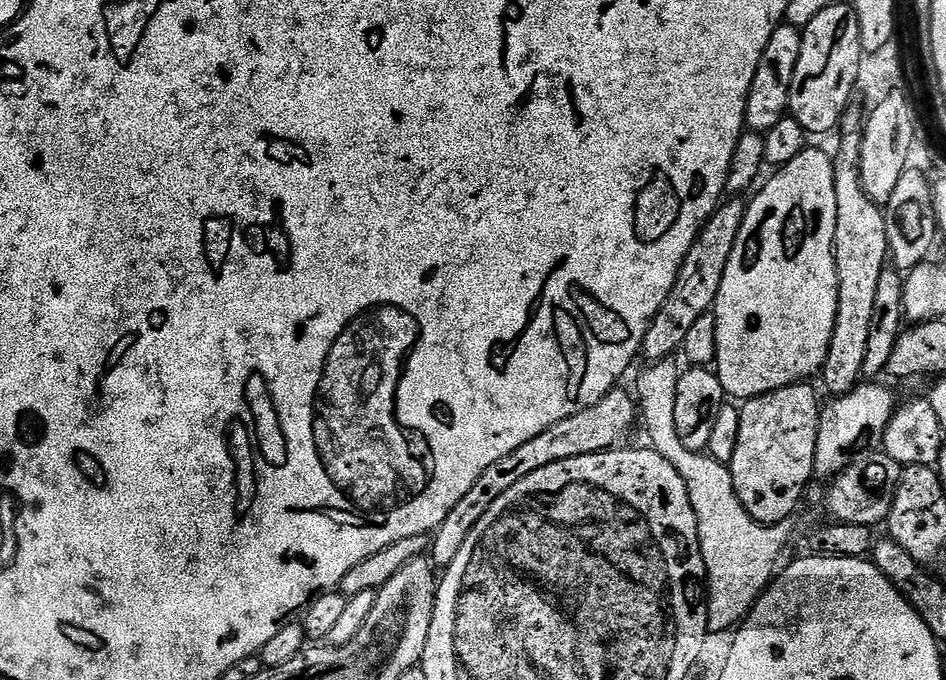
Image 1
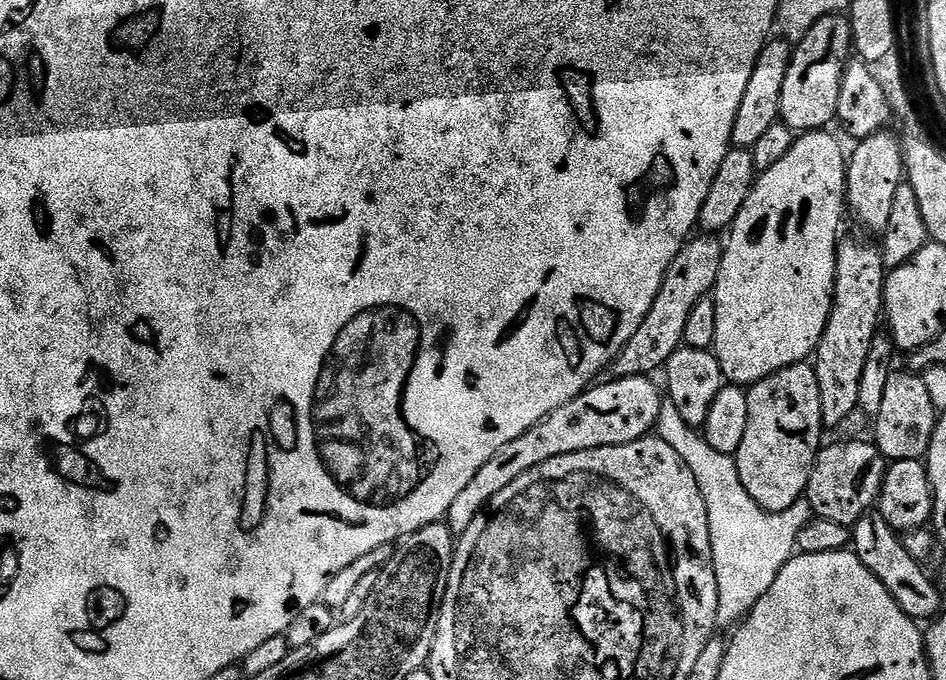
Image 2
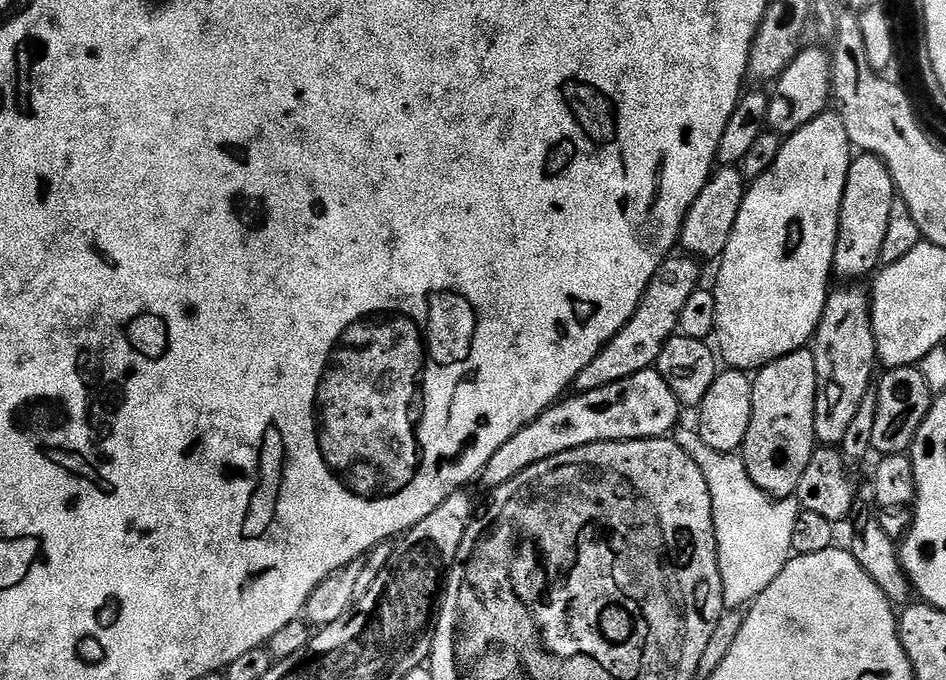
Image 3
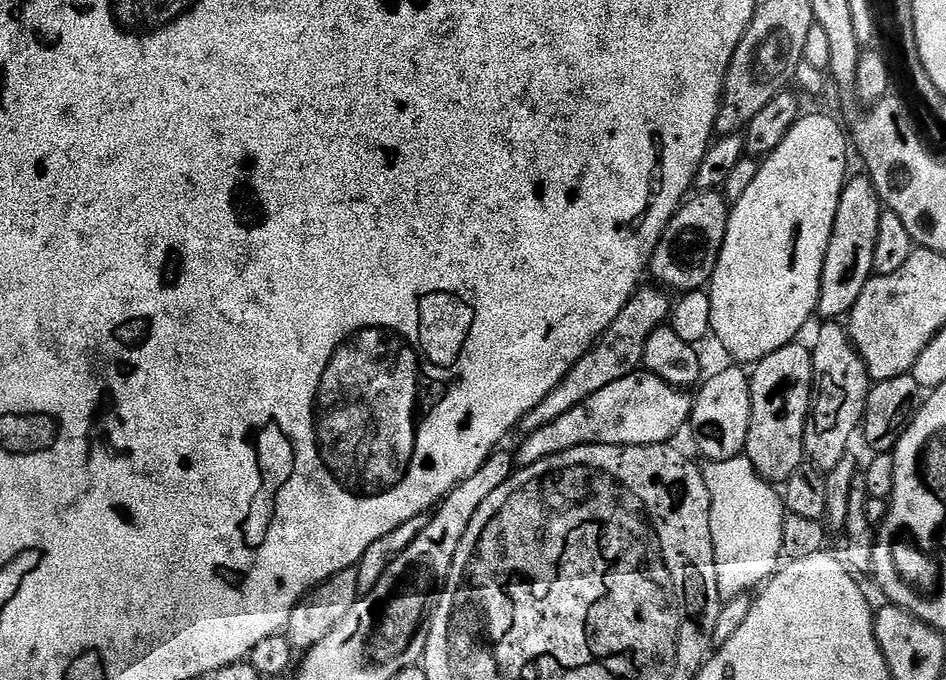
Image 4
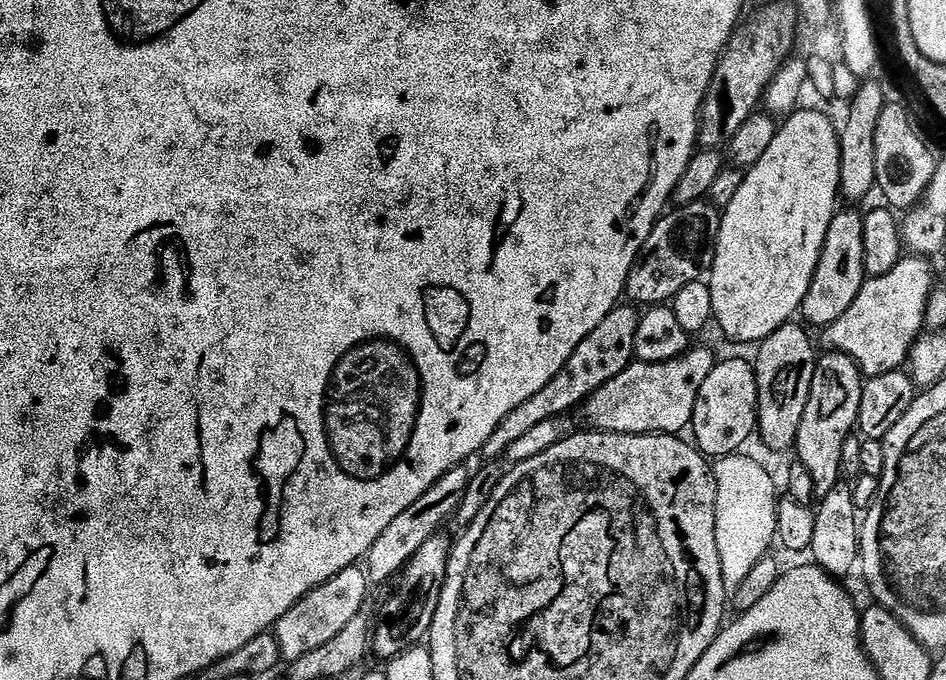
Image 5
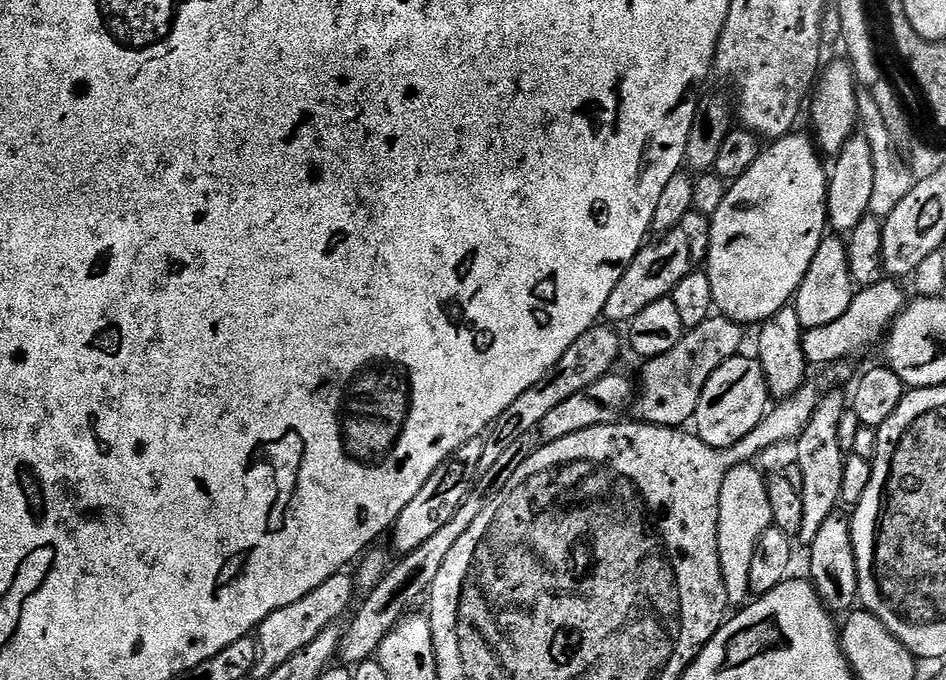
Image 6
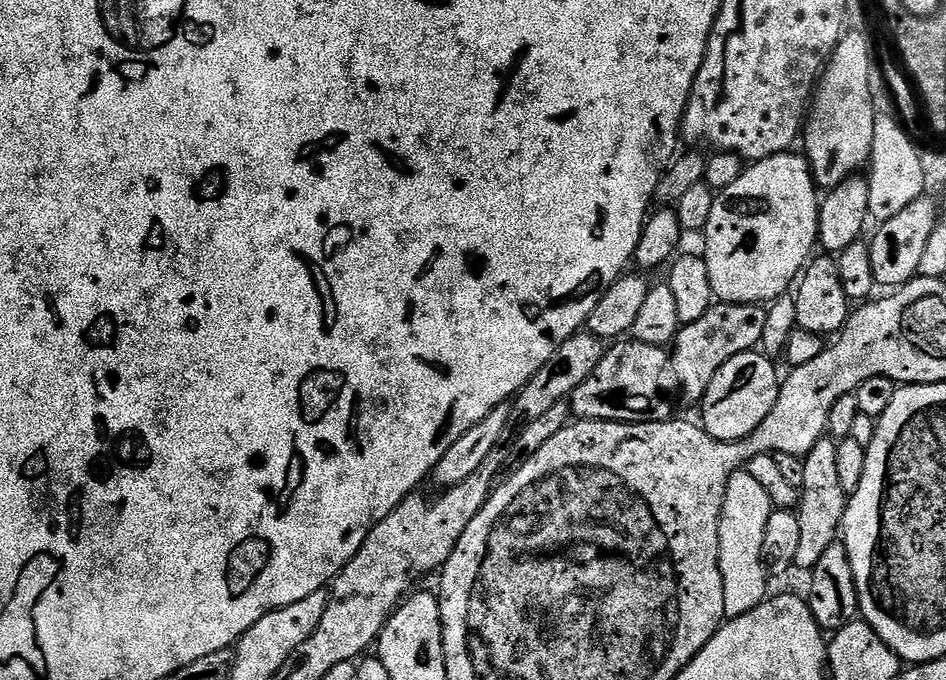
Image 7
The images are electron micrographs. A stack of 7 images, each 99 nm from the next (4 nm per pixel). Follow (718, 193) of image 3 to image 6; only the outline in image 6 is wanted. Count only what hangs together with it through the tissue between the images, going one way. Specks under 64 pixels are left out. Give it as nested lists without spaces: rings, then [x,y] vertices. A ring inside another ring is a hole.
[[[693,210],[686,214],[686,218],[682,218],[682,222],[678,222],[678,226],[674,226],[674,230],[663,233],[657,239],[660,240],[657,244],[649,243],[641,248],[640,253],[622,274],[622,278],[618,278],[618,286],[610,290],[610,299],[606,301],[603,319],[609,325],[624,326],[635,316],[642,314],[642,310],[646,310],[650,302],[669,299],[674,286],[678,286],[682,278],[697,271],[707,261],[711,229],[711,219]]]

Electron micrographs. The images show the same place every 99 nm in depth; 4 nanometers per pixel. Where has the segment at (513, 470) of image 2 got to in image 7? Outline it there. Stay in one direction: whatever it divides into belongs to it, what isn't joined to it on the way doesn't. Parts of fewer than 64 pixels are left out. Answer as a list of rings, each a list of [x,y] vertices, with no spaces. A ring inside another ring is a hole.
[[[716,302],[713,303],[710,310],[706,310],[706,314],[702,314],[702,318],[698,318],[698,322],[690,322],[681,327],[670,348],[670,372],[671,375],[676,375],[676,380],[680,383],[680,388],[690,403],[694,406],[701,403],[710,382],[726,362],[734,358],[735,355],[753,351],[760,344],[762,330],[766,330],[767,313],[767,307],[758,304],[721,304]]]

